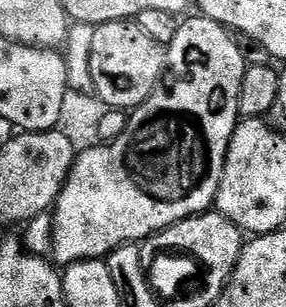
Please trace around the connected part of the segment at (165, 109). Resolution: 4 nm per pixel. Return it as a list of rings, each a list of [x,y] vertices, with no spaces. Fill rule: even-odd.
[[[185,18],[181,22],[178,33],[174,33],[174,41],[167,43],[164,57],[166,70],[160,77],[160,84],[154,88],[152,96],[145,103],[141,103],[129,114],[126,129],[122,129],[119,137],[113,139],[110,143],[85,146],[77,154],[72,163],[72,168],[68,170],[68,180],[64,182],[64,187],[56,199],[54,210],[51,212],[52,251],[50,255],[57,264],[67,265],[69,263],[81,263],[87,259],[104,259],[124,244],[139,244],[141,241],[148,239],[149,236],[182,222],[183,219],[207,212],[215,204],[216,194],[220,188],[222,173],[224,172],[224,158],[228,152],[230,141],[234,137],[236,124],[241,120],[238,113],[238,89],[242,89],[246,55],[243,50],[240,52],[239,45],[232,40],[235,39],[233,32],[229,31],[227,27],[223,27],[221,23],[216,23],[212,19],[195,18]]]

